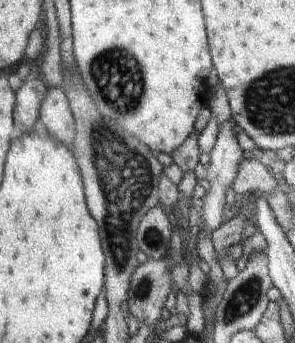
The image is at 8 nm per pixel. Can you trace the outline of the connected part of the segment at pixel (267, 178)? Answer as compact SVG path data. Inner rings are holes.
M242 159L230 187L235 194L249 194L265 196L278 187L277 180L270 174L269 168L256 159Z

